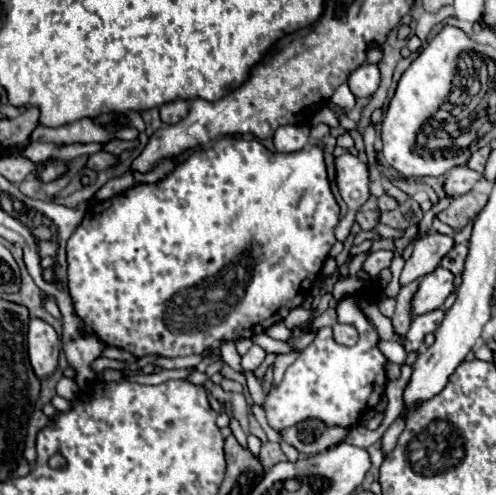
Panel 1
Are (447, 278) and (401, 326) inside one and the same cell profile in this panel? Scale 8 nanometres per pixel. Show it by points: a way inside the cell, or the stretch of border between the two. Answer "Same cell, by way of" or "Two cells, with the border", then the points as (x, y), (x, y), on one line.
Two cells, with the border (415, 316), (414, 312), (412, 311), (412, 301), (413, 298), (416, 296), (419, 284), (421, 283), (421, 278)

